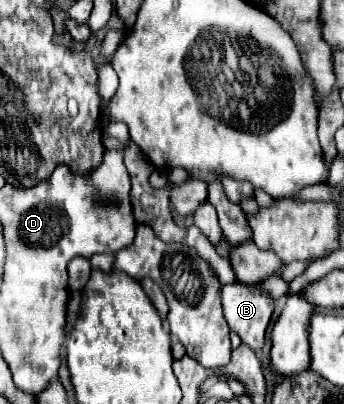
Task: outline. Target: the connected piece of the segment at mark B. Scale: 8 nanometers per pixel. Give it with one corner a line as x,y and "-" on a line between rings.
260,282
256,284
226,284
222,288
222,306
224,316
240,340
248,344
254,352
262,350
266,328
274,310
272,298
258,292

